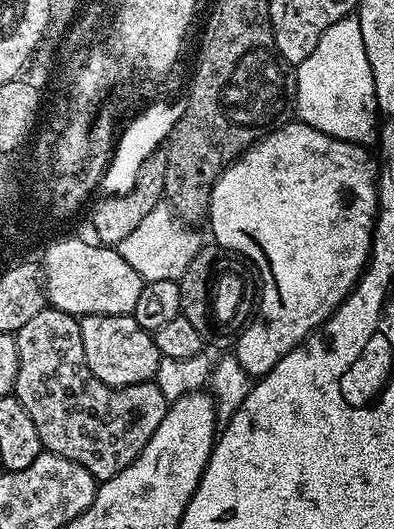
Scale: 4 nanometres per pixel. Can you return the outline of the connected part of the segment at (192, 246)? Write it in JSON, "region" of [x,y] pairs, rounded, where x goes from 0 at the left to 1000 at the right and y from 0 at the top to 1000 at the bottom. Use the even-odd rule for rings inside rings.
{"region":[[[409,386],[391,393],[391,401],[373,405],[371,416],[360,416],[360,423],[350,423],[350,431],[340,431],[320,454],[305,457],[299,471],[310,491],[320,491],[320,499],[330,499],[355,526],[388,533],[434,526],[452,529],[462,514],[472,514],[482,491],[503,484],[510,463],[513,452],[497,431],[459,420],[434,389]]]}

